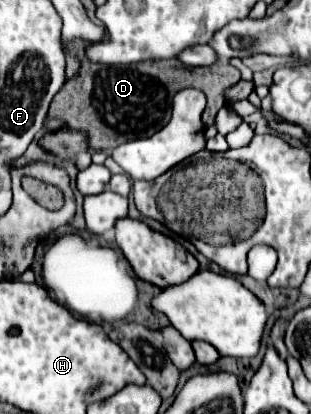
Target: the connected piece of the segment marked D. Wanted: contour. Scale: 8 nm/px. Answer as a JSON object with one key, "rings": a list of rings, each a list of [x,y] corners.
{"rings":[[[81,56],[81,72],[75,80],[65,82],[51,102],[49,118],[63,118],[71,128],[85,132],[87,142],[95,150],[113,150],[123,142],[135,138],[147,138],[167,126],[171,118],[173,96],[187,86],[199,88],[207,96],[205,128],[213,126],[215,114],[227,104],[225,90],[241,80],[241,74],[229,60],[219,58],[211,66],[187,68],[179,60],[147,60],[127,66],[105,66],[95,64]]]}

